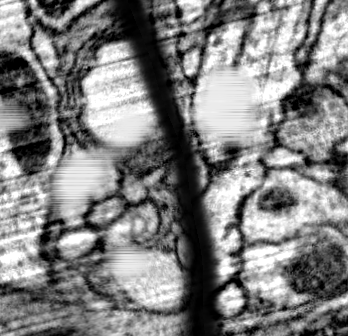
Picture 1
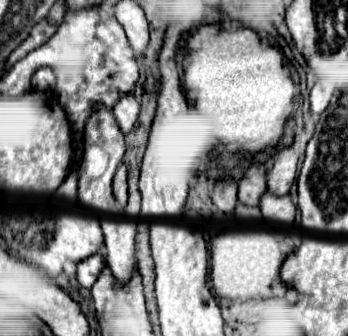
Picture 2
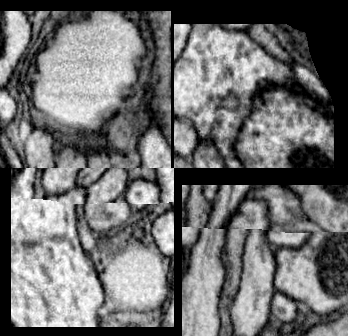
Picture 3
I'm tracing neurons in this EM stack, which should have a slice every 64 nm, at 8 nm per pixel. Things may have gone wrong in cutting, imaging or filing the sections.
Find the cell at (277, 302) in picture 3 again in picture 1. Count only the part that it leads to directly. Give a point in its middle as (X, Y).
(230, 301)

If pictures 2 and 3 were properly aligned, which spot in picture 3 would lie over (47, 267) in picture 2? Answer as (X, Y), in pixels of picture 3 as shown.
(331, 311)

